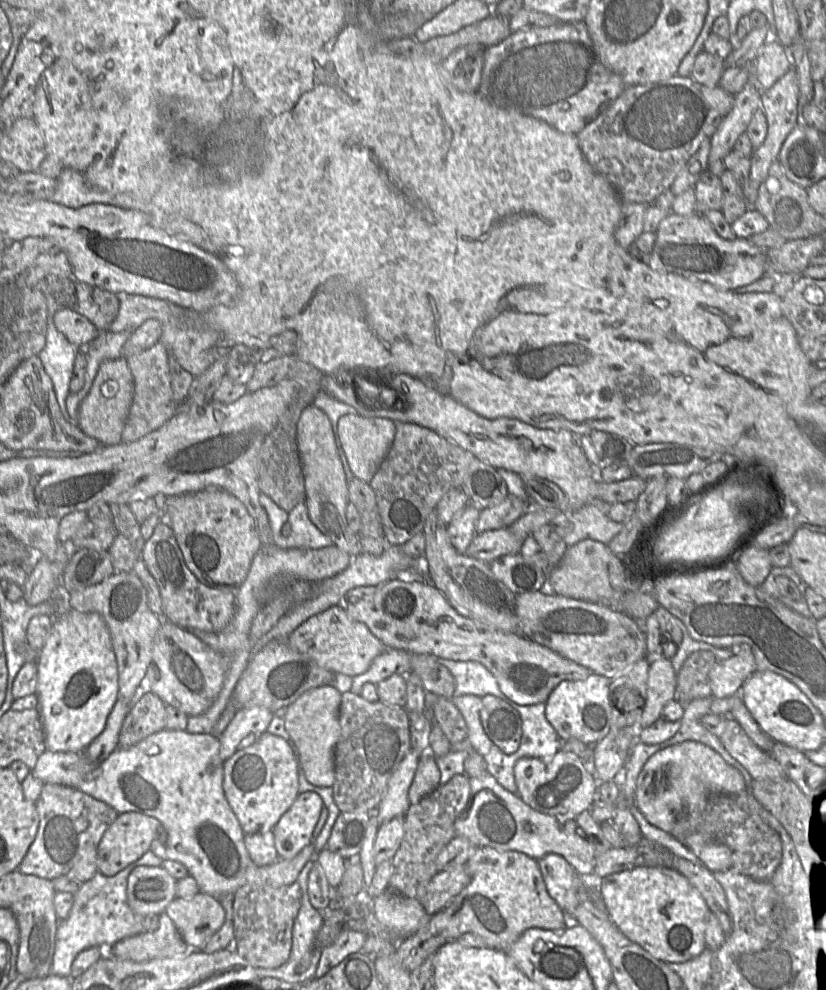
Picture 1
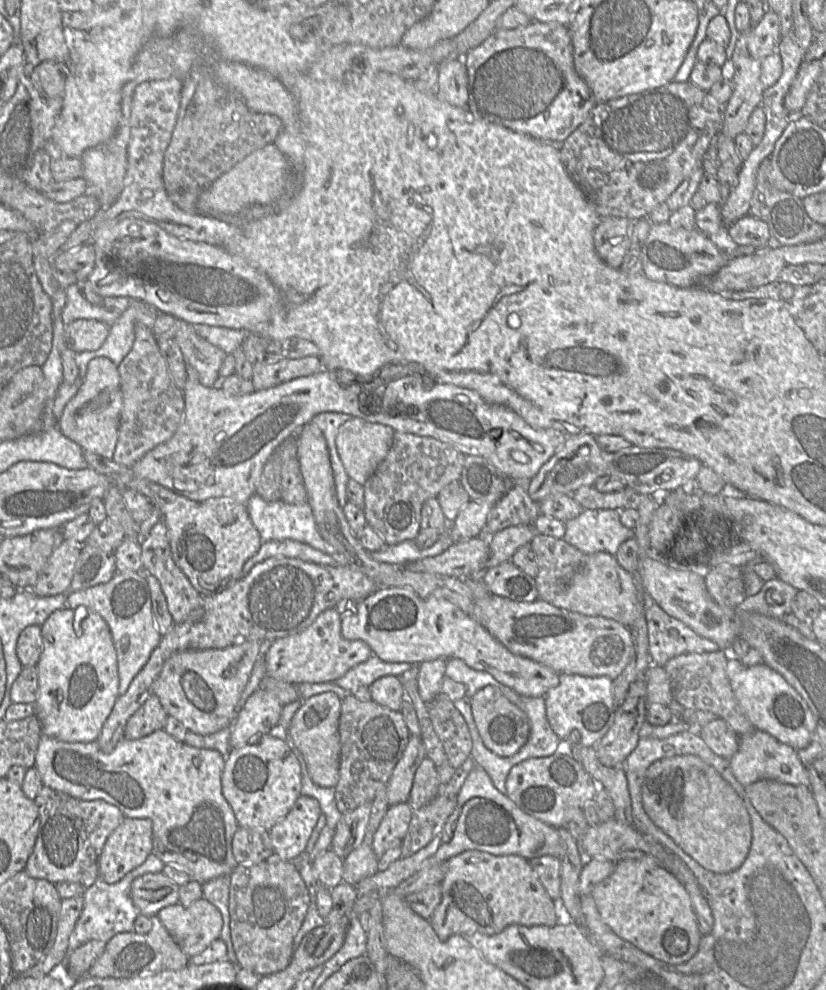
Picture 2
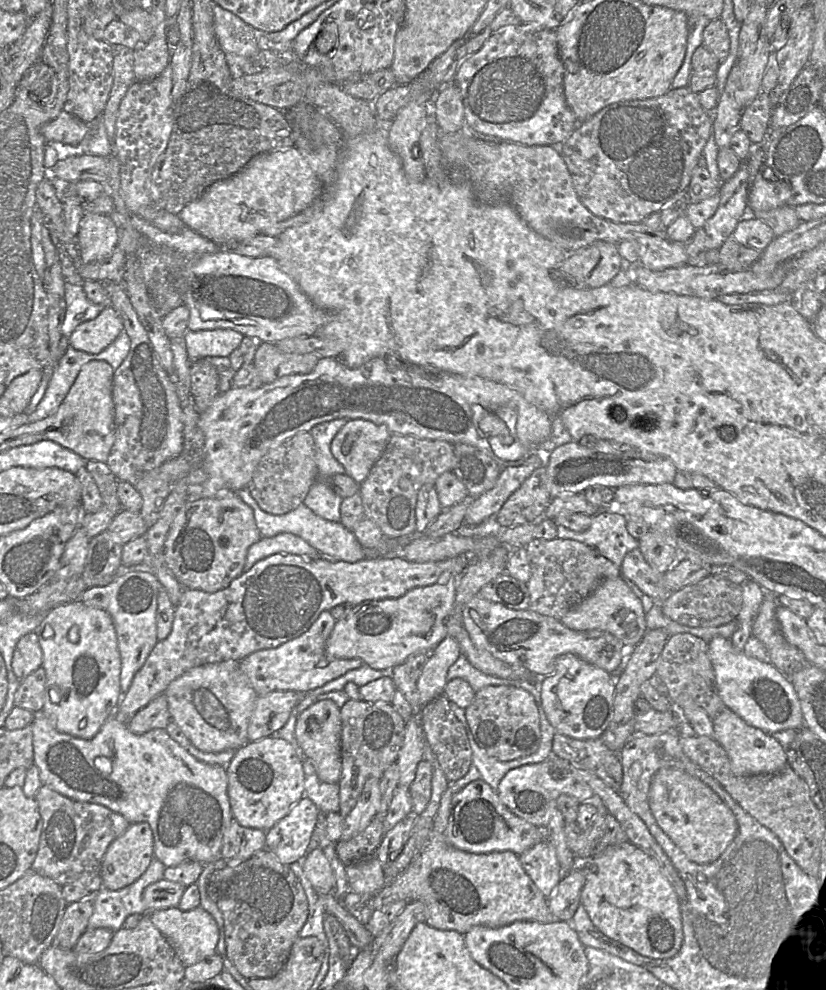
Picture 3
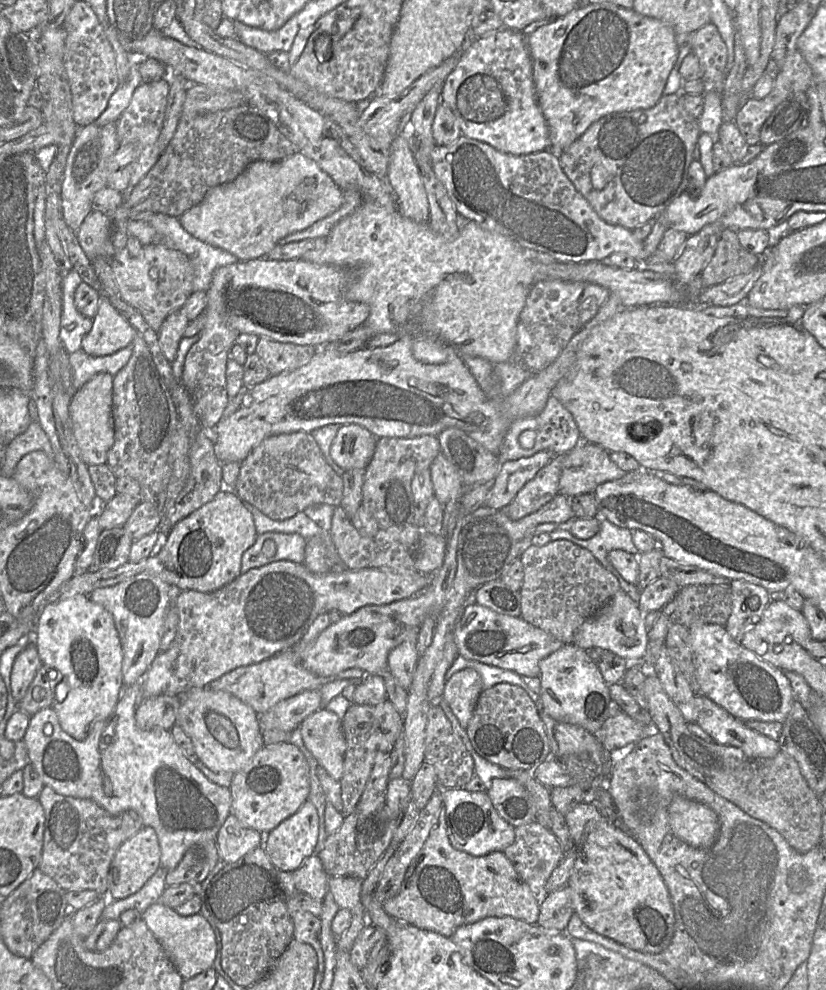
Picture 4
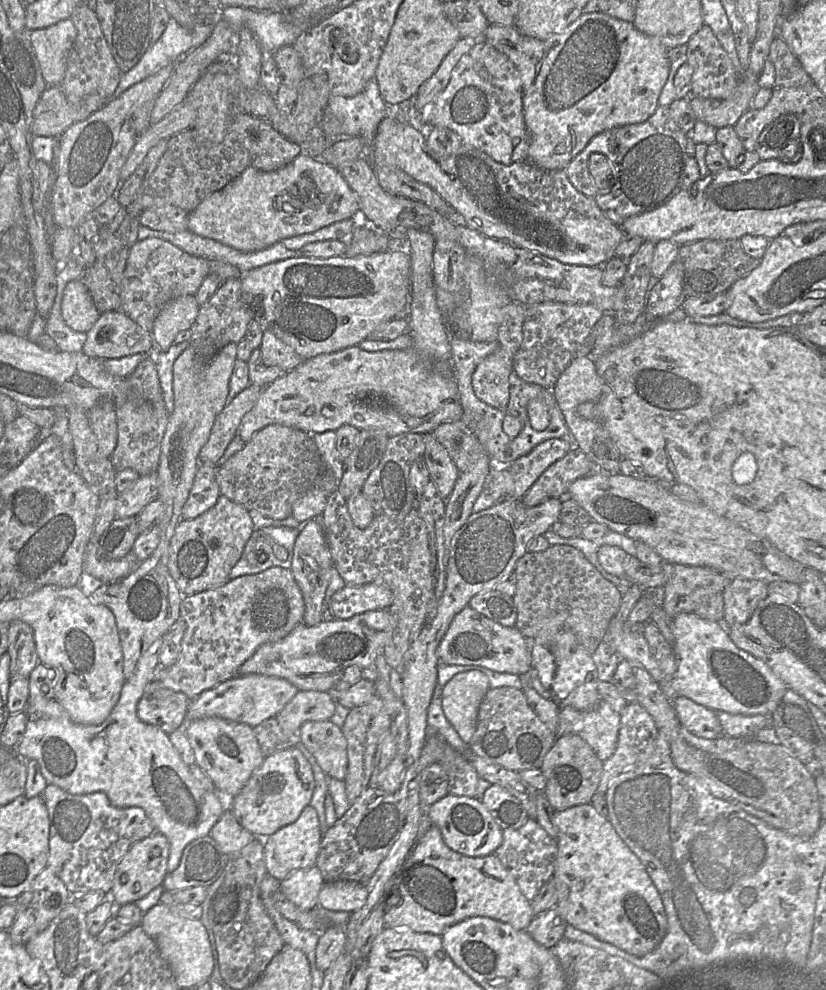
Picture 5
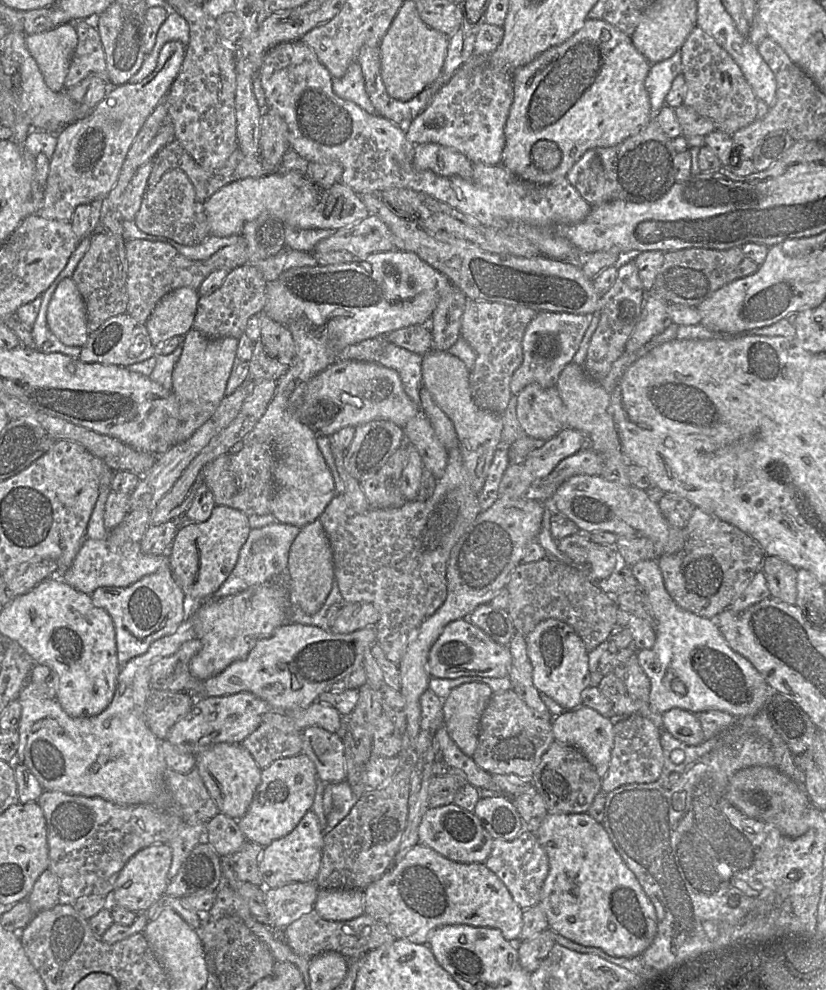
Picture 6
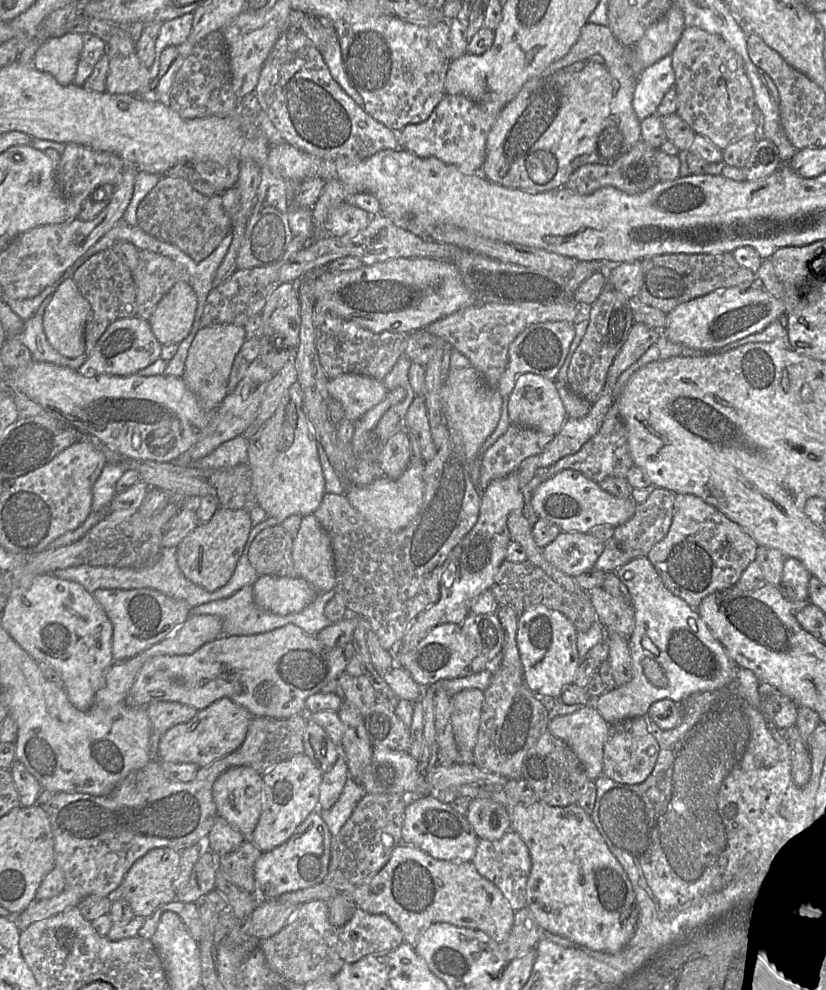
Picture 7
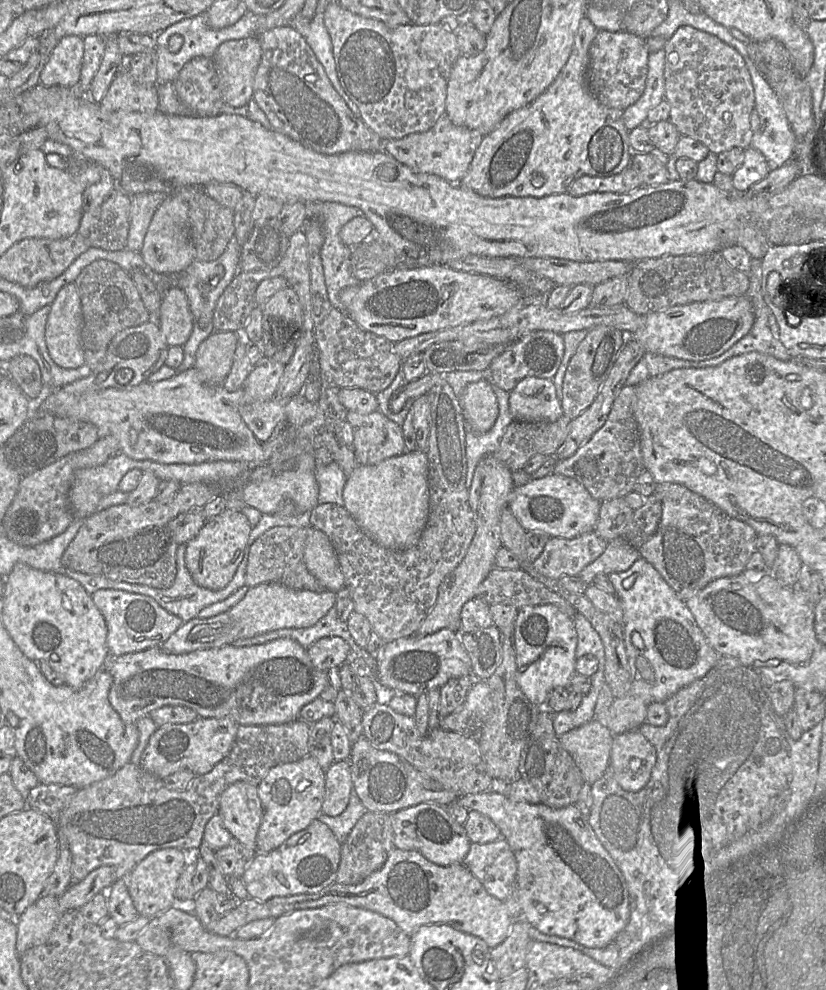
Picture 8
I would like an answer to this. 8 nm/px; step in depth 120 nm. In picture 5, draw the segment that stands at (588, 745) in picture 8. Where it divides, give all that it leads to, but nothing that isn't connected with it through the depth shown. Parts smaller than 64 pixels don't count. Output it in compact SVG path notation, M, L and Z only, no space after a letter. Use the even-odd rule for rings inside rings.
M605 701L589 711L566 706L559 712L558 735L579 736L602 762L613 755L619 728L620 714Z

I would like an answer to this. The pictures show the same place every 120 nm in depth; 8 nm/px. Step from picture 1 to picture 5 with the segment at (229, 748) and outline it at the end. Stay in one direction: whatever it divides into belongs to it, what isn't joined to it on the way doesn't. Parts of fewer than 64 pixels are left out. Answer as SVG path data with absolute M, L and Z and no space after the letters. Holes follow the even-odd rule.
M298 690L275 717L284 728L300 729L307 721L330 720L335 708L330 692Z

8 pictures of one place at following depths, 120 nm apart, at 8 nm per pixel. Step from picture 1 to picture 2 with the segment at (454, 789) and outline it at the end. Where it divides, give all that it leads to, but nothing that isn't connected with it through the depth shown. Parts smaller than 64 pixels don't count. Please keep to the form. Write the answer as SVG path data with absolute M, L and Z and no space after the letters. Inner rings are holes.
M439 794L431 802L412 813L401 847L401 858L407 858L428 845L441 833L457 805L457 795Z

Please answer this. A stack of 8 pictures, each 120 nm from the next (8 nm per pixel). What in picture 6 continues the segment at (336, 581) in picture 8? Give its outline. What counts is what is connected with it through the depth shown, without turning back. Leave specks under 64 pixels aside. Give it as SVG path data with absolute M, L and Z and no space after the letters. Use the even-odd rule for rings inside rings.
M319 519L303 526L293 541L287 564L287 587L292 606L296 606L306 614L318 612L334 582L333 554L329 538Z

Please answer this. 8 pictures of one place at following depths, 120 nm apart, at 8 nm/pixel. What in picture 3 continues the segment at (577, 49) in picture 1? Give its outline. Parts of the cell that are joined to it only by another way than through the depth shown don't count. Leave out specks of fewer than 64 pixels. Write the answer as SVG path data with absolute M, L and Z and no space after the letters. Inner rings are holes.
M520 23L492 32L479 50L460 63L453 82L461 93L466 128L472 133L534 146L563 144L579 124L566 102L563 78L555 29Z

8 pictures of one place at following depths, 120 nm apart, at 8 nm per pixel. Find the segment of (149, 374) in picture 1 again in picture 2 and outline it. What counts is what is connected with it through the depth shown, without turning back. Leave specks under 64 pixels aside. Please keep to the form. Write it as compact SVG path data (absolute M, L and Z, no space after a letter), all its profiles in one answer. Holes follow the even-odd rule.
M137 322L134 331L133 346L118 366L123 406L118 441L112 457L116 463L130 468L147 452L174 435L185 409L183 390L175 384L152 328Z

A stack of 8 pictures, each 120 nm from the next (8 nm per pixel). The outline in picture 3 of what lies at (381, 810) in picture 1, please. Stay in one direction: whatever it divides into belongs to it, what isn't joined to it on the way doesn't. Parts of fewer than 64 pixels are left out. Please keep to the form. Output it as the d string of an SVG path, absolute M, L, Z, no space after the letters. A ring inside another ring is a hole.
M413 715L406 721L403 745L396 760L399 768L398 787L409 788L415 779L417 766L423 759L424 746L420 715Z

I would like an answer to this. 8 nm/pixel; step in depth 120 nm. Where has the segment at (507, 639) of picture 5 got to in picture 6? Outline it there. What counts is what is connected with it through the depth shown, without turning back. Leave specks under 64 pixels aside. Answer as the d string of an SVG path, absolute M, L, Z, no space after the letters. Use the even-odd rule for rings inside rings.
M464 618L448 623L429 651L427 671L434 678L458 678L462 676L508 677L512 657L508 645L493 641L477 626Z

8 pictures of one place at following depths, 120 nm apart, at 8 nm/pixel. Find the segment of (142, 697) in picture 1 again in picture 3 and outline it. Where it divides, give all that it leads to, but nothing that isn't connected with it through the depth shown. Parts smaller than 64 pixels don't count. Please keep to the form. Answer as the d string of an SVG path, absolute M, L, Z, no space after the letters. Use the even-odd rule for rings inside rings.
M159 695L131 717L128 729L135 734L145 734L153 729L165 729L170 721L167 699Z

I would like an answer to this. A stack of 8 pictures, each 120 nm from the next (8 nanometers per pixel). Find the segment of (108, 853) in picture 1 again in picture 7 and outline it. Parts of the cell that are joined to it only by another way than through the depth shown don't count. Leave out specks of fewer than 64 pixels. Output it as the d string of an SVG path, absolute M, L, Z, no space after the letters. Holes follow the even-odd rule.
M171 848L151 849L131 866L113 896L126 900L135 916L147 918L161 905L176 899L173 882L178 873L179 864L179 851Z

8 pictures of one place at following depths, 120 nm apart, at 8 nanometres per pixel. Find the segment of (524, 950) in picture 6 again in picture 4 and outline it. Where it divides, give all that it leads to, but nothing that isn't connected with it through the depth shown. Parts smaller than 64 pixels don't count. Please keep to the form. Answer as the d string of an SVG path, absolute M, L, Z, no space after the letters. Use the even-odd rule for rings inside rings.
M565 885L551 893L540 903L537 924L550 931L565 931L574 910L570 890Z

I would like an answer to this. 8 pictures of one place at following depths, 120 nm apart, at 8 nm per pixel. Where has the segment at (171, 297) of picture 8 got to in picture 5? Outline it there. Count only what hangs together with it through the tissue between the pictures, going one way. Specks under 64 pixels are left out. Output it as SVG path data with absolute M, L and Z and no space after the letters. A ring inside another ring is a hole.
M195 295L179 296L165 304L152 327L155 348L167 351L180 331L191 328L199 308Z

